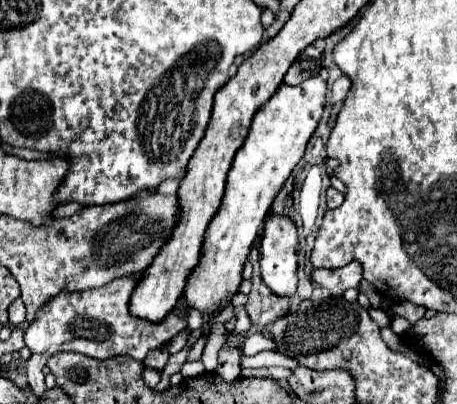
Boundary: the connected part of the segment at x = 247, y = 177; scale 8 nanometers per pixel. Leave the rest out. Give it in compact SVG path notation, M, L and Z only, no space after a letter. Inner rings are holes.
M322 75L306 79L296 87L282 83L278 91L260 107L260 111L256 111L250 133L242 149L236 153L228 173L222 205L208 225L200 263L192 271L184 289L184 301L188 303L186 309L196 307L200 313L212 313L214 309L230 303L230 299L238 293L244 261L262 231L272 201L296 163L302 159L306 145L320 123L326 105L326 91L328 85Z

